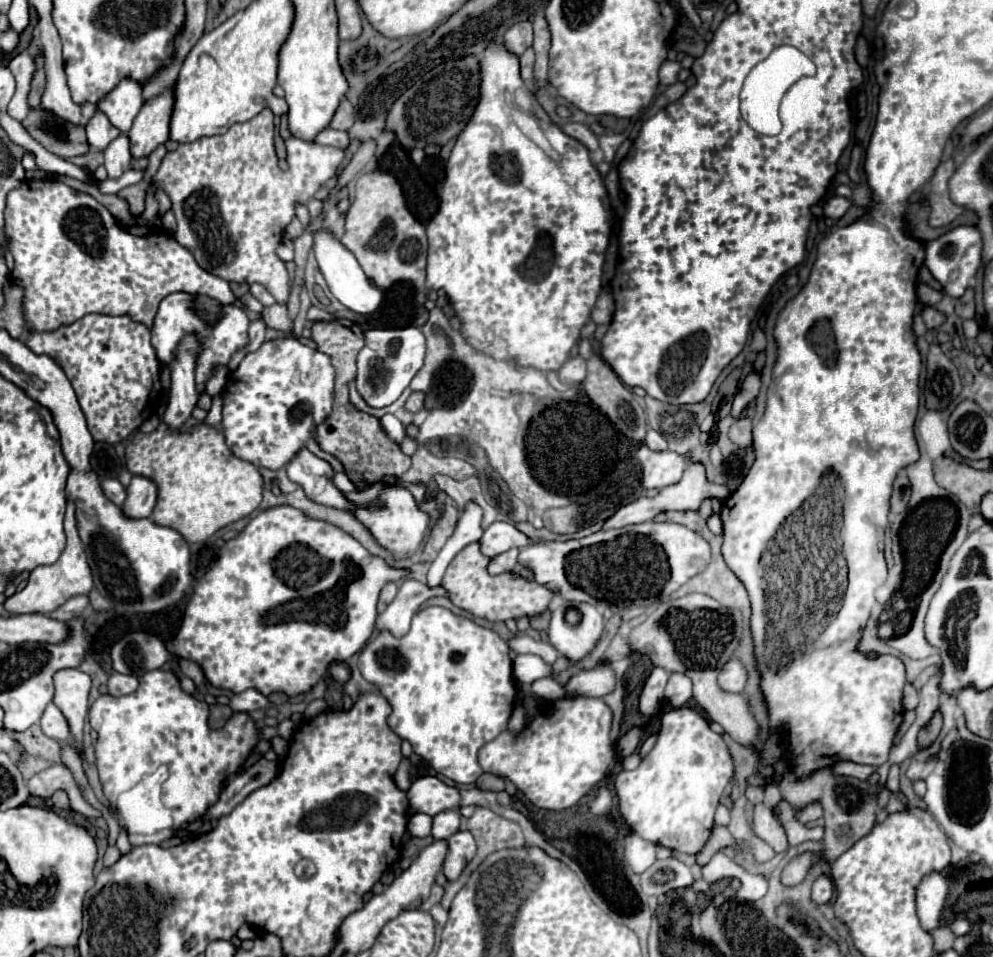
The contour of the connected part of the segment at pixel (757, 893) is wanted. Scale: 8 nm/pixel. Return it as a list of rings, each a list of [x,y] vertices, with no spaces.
[[[743,872],[739,880],[741,880],[741,888],[737,892],[739,900],[757,900],[757,898],[763,898],[763,894],[767,892],[767,878],[763,874]]]

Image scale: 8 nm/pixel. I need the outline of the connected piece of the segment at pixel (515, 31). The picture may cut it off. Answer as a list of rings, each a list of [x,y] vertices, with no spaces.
[[[517,22],[513,28],[509,28],[505,32],[503,42],[505,42],[507,50],[521,56],[533,44],[533,24],[531,22]]]

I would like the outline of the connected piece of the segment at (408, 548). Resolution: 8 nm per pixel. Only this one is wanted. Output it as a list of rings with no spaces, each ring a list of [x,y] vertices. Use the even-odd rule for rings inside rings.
[[[387,488],[383,494],[381,494],[381,500],[383,500],[383,508],[379,506],[371,506],[371,508],[359,508],[355,510],[355,516],[371,530],[371,534],[375,536],[375,540],[387,548],[389,552],[395,554],[395,558],[405,558],[405,556],[411,556],[421,540],[425,538],[425,530],[429,526],[429,516],[425,512],[419,510],[419,506],[415,504],[413,496],[409,490],[405,488]]]

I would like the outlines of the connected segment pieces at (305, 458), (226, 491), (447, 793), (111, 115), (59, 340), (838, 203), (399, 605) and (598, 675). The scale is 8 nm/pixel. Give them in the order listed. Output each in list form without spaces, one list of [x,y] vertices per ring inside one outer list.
[[[301,448],[297,456],[293,456],[293,460],[287,464],[287,476],[289,480],[303,486],[305,494],[313,502],[333,506],[333,508],[353,510],[351,502],[347,502],[343,494],[333,486],[331,466],[325,460],[311,454],[307,448]]]
[[[205,422],[189,432],[177,432],[167,426],[159,426],[151,434],[137,432],[133,440],[127,444],[125,458],[127,458],[127,470],[133,476],[145,476],[153,480],[157,486],[157,506],[153,510],[153,522],[181,532],[181,536],[185,536],[189,544],[205,542],[209,536],[213,536],[217,530],[225,528],[227,524],[249,516],[261,504],[263,478],[259,470],[253,464],[237,458],[227,448],[223,432]]]
[[[435,776],[417,778],[411,784],[407,798],[417,812],[423,812],[429,816],[435,816],[443,810],[459,810],[459,790],[443,784]]]
[[[123,78],[109,92],[109,96],[105,96],[105,100],[99,102],[99,110],[107,114],[107,118],[115,128],[119,128],[121,132],[129,132],[135,116],[143,106],[141,90],[143,86],[139,82],[131,78]]]
[[[87,314],[55,332],[31,332],[25,342],[33,352],[53,356],[61,364],[97,442],[115,444],[125,440],[161,402],[159,360],[151,346],[151,332],[127,316]]]
[[[829,196],[825,202],[823,202],[823,212],[825,216],[833,218],[833,220],[839,220],[847,208],[851,206],[851,202],[847,198],[841,198],[841,196]]]
[[[405,580],[397,592],[397,598],[387,606],[383,614],[379,614],[377,628],[389,630],[393,636],[405,636],[413,614],[425,600],[433,596],[447,596],[447,590],[443,586],[431,588],[417,580]]]
[[[595,666],[591,670],[581,670],[573,674],[565,684],[563,690],[567,694],[579,696],[607,696],[615,690],[615,672],[609,666]]]

